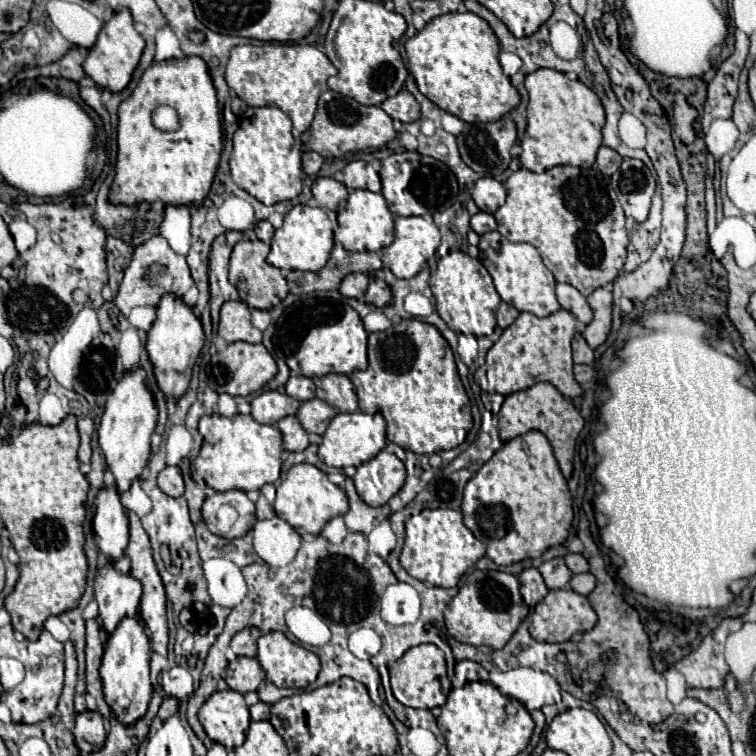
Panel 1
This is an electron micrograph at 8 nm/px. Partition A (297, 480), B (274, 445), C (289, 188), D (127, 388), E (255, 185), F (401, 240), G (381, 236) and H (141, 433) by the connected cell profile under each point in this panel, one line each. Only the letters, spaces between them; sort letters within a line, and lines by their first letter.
A
B
C E
D H
F
G

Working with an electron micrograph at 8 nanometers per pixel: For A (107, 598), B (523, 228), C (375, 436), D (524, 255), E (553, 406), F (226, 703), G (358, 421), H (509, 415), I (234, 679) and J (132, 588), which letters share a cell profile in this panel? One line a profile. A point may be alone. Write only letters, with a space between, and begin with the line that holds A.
A J
B
C G
D
E H
F
I

